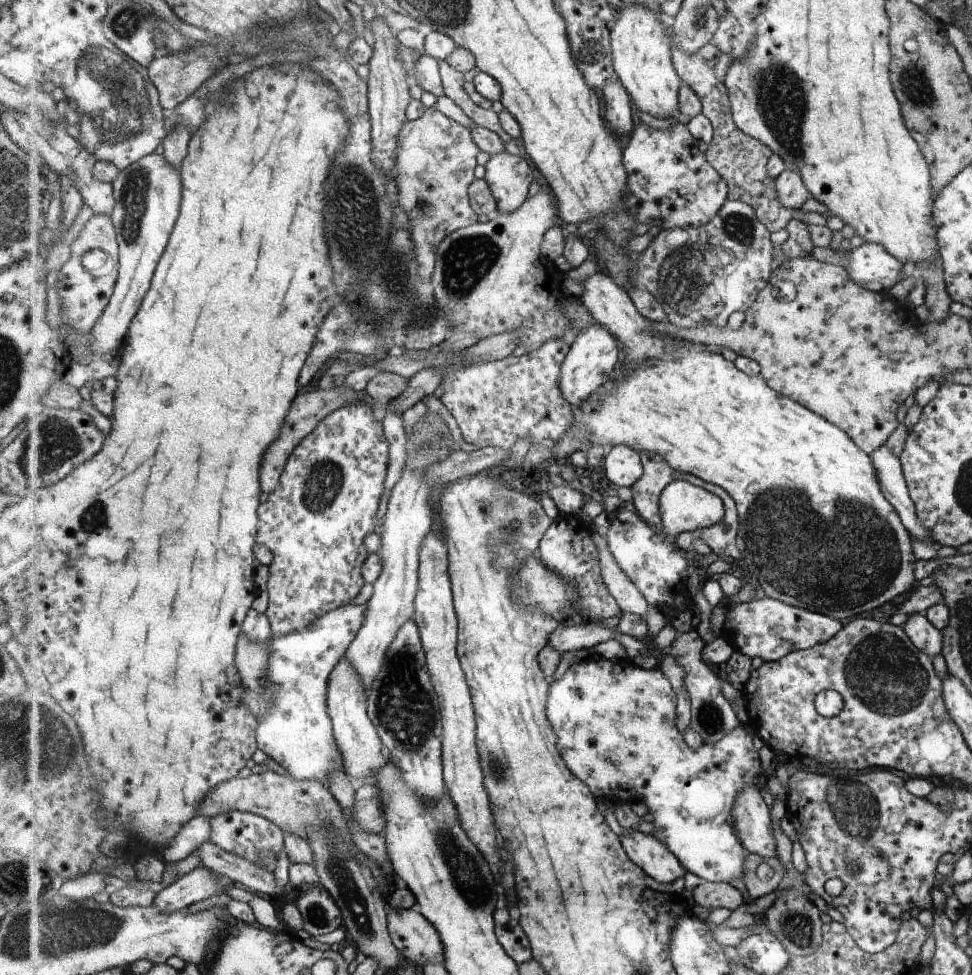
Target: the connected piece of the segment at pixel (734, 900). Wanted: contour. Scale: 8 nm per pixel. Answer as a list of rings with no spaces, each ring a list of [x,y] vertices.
[[[706,881],[693,890],[695,904],[713,910],[715,908],[727,908],[735,910],[741,904],[745,904],[745,896],[741,890],[737,890],[730,883],[721,881],[714,883]]]

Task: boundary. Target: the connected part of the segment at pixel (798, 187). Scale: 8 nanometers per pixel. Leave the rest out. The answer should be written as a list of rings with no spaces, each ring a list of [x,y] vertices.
[[[785,169],[776,180],[778,200],[781,206],[789,210],[798,209],[812,196],[806,187],[801,173]]]

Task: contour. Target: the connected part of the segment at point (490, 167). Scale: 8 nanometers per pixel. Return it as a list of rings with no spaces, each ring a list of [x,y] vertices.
[[[505,151],[493,155],[485,169],[485,179],[496,198],[498,212],[512,213],[520,209],[528,200],[531,182],[535,180],[531,164]]]

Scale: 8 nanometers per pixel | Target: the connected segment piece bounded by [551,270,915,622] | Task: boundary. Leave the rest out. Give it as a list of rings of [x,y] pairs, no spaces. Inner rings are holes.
[[[599,270],[591,275],[584,282],[583,294],[578,297],[594,317],[595,322],[608,327],[617,340],[623,344],[621,349],[624,358],[623,364],[625,364],[625,370],[629,370],[629,372],[624,375],[625,370],[617,368],[613,378],[601,385],[591,398],[575,411],[575,424],[570,426],[564,437],[557,440],[555,446],[551,448],[553,461],[567,461],[567,458],[571,454],[575,454],[575,451],[587,451],[595,445],[607,444],[607,446],[614,447],[623,444],[633,447],[639,452],[655,451],[663,456],[676,471],[693,474],[705,482],[709,481],[720,486],[734,498],[737,508],[739,508],[740,529],[736,541],[741,554],[745,554],[745,558],[741,560],[743,566],[751,574],[757,576],[757,582],[767,590],[767,596],[782,600],[787,604],[824,615],[829,614],[837,620],[847,622],[859,614],[871,612],[873,608],[889,602],[891,598],[895,599],[895,596],[899,596],[899,594],[903,595],[903,592],[907,592],[911,588],[911,584],[913,584],[913,562],[911,560],[915,560],[915,557],[909,548],[909,533],[905,530],[892,503],[884,497],[880,490],[872,456],[861,450],[861,447],[857,446],[850,435],[800,402],[772,389],[762,374],[751,376],[739,370],[735,362],[727,360],[721,353],[717,354],[717,352],[709,350],[707,345],[678,339],[656,331],[652,327],[652,321],[639,314],[639,309],[633,304],[632,296],[628,291],[617,286],[615,281],[604,271]]]

